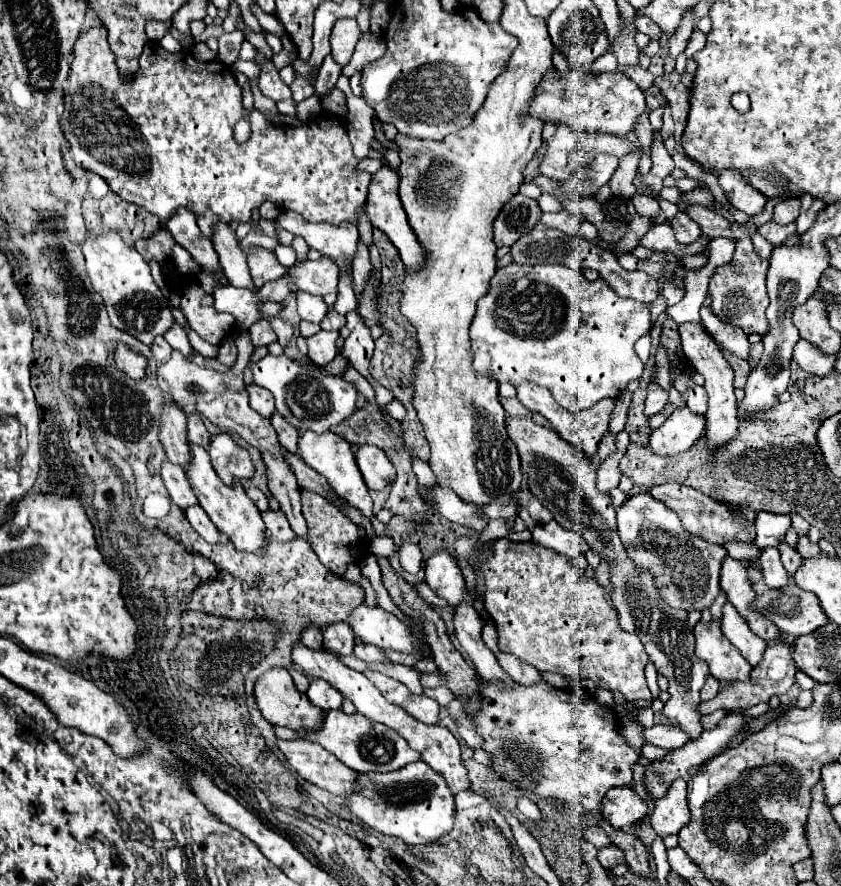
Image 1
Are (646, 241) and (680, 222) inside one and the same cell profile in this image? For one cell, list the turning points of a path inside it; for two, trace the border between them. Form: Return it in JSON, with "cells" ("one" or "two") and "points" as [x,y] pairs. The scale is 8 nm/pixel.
{"cells":"two","points":[[670,222],[675,231],[677,242],[683,246],[693,244],[702,234]]}

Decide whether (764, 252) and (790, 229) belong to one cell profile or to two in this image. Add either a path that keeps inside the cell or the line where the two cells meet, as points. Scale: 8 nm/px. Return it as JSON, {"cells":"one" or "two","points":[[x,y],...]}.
{"cells":"two","points":[[756,233],[759,233],[761,236],[763,236],[763,238],[766,238],[774,247]]}

